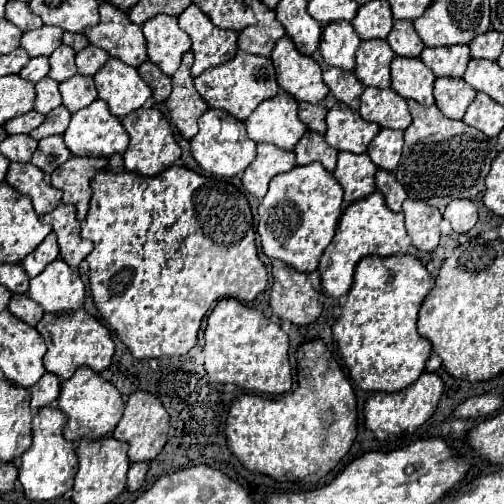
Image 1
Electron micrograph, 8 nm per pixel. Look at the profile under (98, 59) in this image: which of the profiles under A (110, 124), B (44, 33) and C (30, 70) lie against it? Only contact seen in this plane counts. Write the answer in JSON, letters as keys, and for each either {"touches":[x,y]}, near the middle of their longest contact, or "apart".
{"A":"apart","B":"apart","C":"apart"}

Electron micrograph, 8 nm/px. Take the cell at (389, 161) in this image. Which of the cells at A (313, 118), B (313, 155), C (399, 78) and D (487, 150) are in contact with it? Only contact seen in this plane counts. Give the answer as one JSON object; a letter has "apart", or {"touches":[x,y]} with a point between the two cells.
{"A":"apart","B":"apart","C":"apart","D":{"touches":[402,150]}}

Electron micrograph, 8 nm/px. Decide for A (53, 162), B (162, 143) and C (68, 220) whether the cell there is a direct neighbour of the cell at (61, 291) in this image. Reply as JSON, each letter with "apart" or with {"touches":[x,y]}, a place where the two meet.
{"A":"apart","B":"apart","C":{"touches":[67,263]}}

